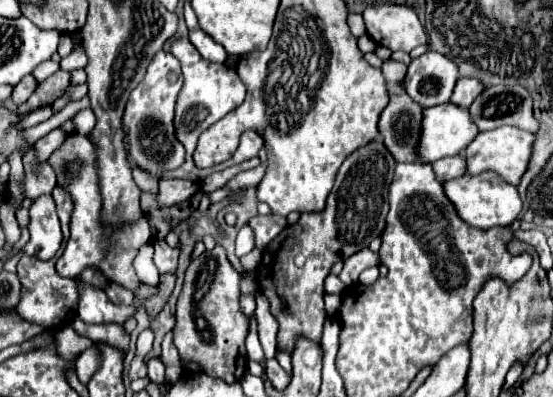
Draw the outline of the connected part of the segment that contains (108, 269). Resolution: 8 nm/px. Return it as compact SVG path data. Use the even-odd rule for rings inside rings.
M70 137L66 143L62 143L50 157L50 165L54 167L56 175L58 175L58 185L64 185L72 199L74 199L74 213L72 213L72 223L70 223L70 239L66 243L66 249L62 253L62 257L58 259L56 263L56 271L62 275L62 277L76 277L78 273L82 273L82 269L94 265L98 269L102 269L102 273L130 289L130 291L136 291L140 279L136 277L134 273L134 267L132 267L132 259L138 251L140 245L144 243L150 243L150 225L146 225L146 217L142 217L136 225L132 227L126 227L122 231L104 231L100 227L100 193L98 193L98 187L96 187L96 169L94 169L94 147L90 145L88 137ZM74 159L80 159L84 161L84 167L80 171L78 177L74 179L64 179L62 175L62 165L66 161L74 161Z

